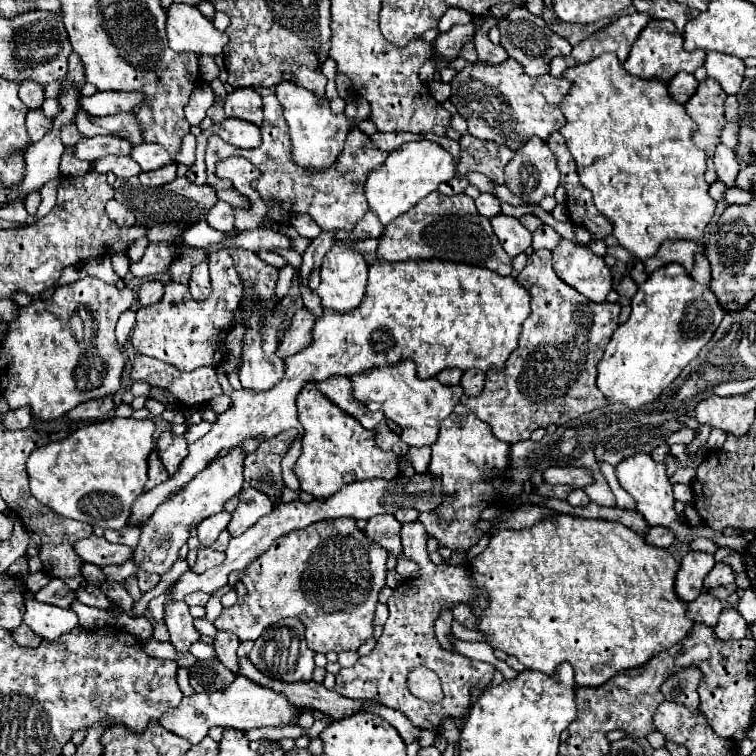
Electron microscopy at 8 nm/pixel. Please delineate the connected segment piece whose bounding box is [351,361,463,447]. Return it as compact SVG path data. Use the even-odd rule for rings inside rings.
M401 361L395 367L383 367L373 369L363 375L351 377L355 399L359 399L369 411L381 411L389 421L397 423L403 429L403 441L411 447L425 447L433 445L437 441L437 433L441 427L441 421L451 415L451 411L457 407L463 389L441 385L435 377L421 381L415 375L415 363Z

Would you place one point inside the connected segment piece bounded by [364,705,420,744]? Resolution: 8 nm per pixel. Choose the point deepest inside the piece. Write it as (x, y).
(408, 732)

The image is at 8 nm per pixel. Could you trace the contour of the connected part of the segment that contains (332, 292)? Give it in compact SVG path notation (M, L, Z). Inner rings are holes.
M333 245L331 251L323 257L321 285L317 289L317 295L321 297L323 307L333 309L337 313L353 311L363 301L365 283L367 283L367 261L353 249L347 249L343 245Z

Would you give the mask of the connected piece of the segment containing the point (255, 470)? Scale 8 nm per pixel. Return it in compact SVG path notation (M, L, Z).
M296 429L285 431L275 439L267 439L267 443L261 443L253 453L249 453L245 459L245 485L255 487L269 497L277 497L285 487L281 477L281 459L295 435Z

